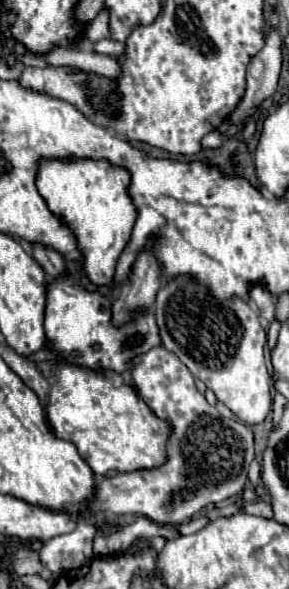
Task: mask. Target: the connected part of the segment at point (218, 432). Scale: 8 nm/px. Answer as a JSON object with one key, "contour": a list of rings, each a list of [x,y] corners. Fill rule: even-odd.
{"contour":[[[164,346],[132,358],[132,384],[148,408],[170,422],[166,462],[156,468],[116,474],[96,486],[92,510],[100,516],[136,514],[158,524],[182,524],[208,504],[220,504],[244,490],[248,466],[254,460],[252,430],[234,418],[224,418],[196,390],[190,370]]]}

